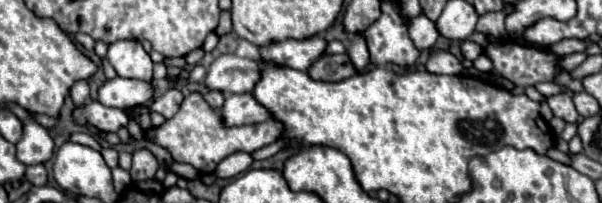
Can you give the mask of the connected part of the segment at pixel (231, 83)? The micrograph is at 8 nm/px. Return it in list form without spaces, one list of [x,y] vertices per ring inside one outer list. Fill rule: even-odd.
[[[234,54],[218,56],[206,74],[206,86],[212,90],[244,94],[252,92],[260,82],[260,64],[252,58],[240,58]]]

